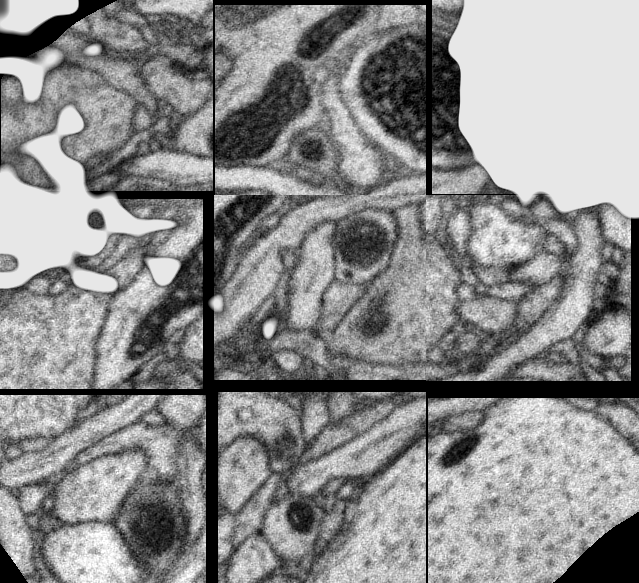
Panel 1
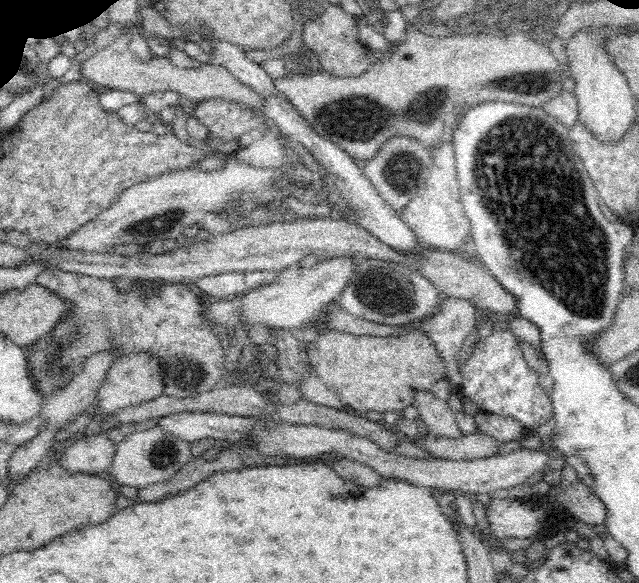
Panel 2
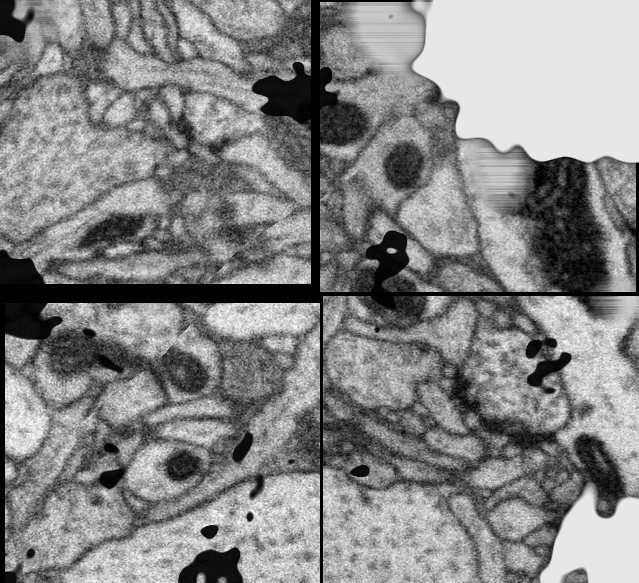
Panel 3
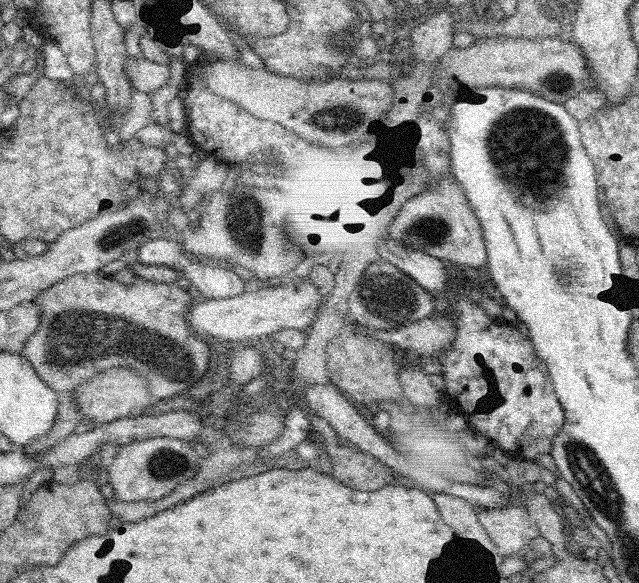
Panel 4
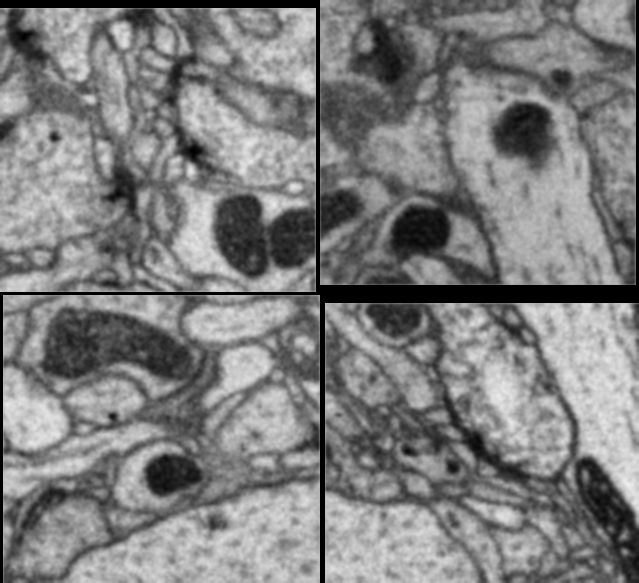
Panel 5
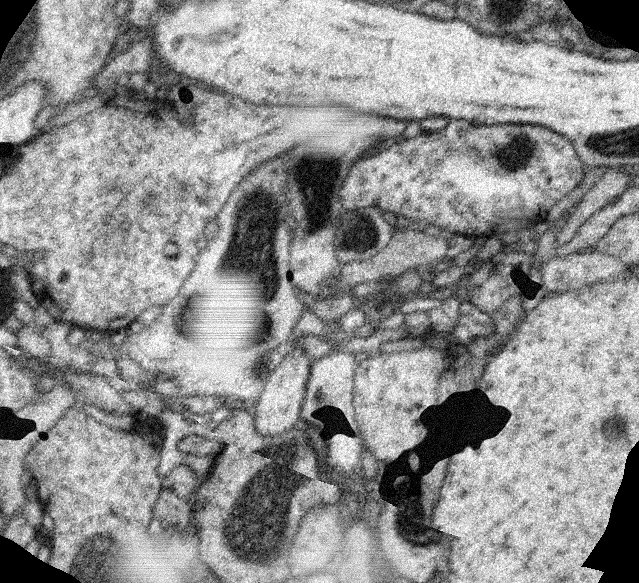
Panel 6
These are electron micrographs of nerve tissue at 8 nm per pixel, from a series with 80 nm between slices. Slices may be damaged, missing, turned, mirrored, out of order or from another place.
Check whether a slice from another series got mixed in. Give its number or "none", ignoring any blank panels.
none

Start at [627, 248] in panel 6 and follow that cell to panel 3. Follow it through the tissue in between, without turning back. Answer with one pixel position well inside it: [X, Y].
[514, 520]

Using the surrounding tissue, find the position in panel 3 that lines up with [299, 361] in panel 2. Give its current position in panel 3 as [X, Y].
[304, 367]

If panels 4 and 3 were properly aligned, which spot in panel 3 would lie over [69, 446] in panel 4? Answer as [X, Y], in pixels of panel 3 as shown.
[84, 455]

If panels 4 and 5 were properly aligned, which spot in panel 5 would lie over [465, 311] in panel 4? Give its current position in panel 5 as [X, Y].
[470, 322]

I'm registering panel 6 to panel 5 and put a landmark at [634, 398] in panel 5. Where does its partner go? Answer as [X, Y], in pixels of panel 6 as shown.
[545, 65]

